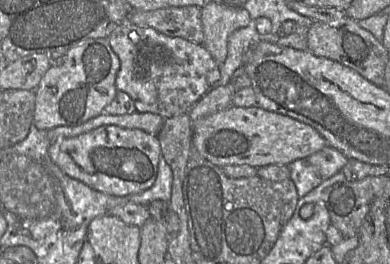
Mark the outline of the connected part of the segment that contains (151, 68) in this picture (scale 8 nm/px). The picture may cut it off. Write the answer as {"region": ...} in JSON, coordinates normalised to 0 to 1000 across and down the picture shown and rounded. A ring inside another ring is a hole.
{"region":[[[328,83],[295,110],[274,148],[308,223],[297,333],[338,371],[354,424],[397,428],[421,451],[485,432],[567,292],[564,242],[521,167]]]}

